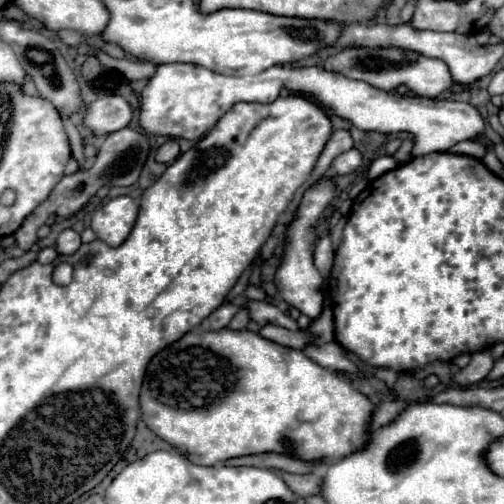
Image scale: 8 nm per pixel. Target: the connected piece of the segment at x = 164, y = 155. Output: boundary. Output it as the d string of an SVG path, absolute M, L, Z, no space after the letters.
M164 143L164 145L156 151L156 161L158 161L158 163L172 163L178 155L180 155L178 143Z

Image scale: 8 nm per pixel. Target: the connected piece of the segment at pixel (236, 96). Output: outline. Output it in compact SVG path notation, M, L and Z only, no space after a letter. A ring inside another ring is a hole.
M182 63L158 65L156 75L142 89L140 127L150 135L198 141L234 103L272 103L282 89L314 97L318 105L332 109L334 115L350 121L362 131L378 131L386 135L410 131L416 139L416 145L412 149L414 157L448 151L454 143L472 139L484 131L484 121L480 113L468 103L458 103L452 99L434 101L426 97L398 97L364 81L354 81L322 67L272 65L258 75L232 77L214 73L198 65Z

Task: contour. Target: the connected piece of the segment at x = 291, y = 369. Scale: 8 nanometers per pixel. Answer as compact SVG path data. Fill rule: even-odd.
M224 327L220 331L204 331L204 333L190 331L184 337L180 337L178 341L174 341L172 345L158 351L146 367L146 375L144 375L142 391L140 391L140 415L142 415L142 421L146 423L146 427L150 431L154 431L162 441L170 443L178 453L184 453L184 457L188 461L194 461L196 465L214 465L214 463L220 463L220 461L226 461L226 459L232 459L232 457L256 455L256 453L268 453L268 451L292 455L292 457L304 459L304 461L340 459L340 457L346 457L346 455L358 451L366 443L368 423L370 423L372 411L374 411L374 405L370 403L368 397L364 397L360 391L356 391L348 381L344 381L338 375L322 369L318 363L308 359L302 351L286 349L284 345L278 345L270 339L264 339L256 331L248 331L248 329L232 331L228 327Z

